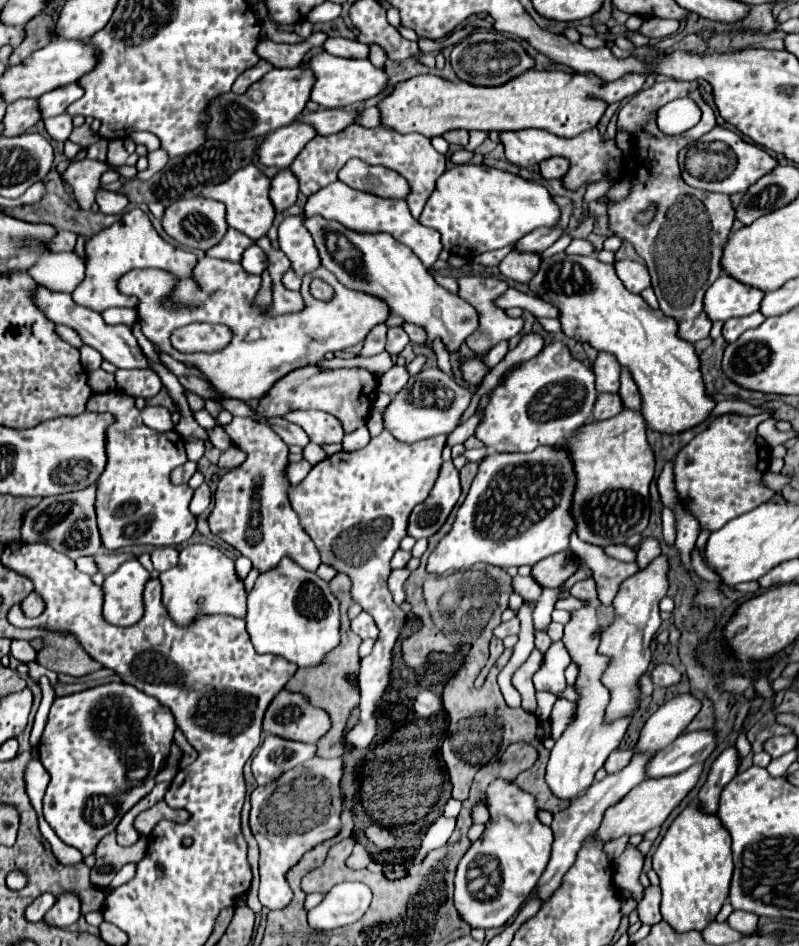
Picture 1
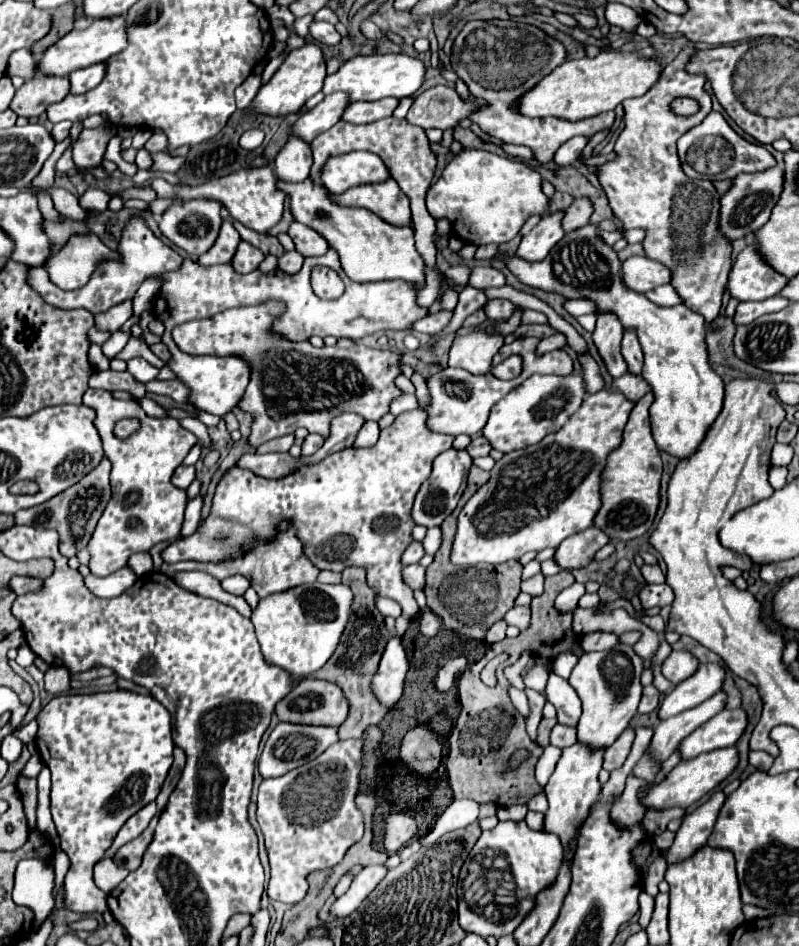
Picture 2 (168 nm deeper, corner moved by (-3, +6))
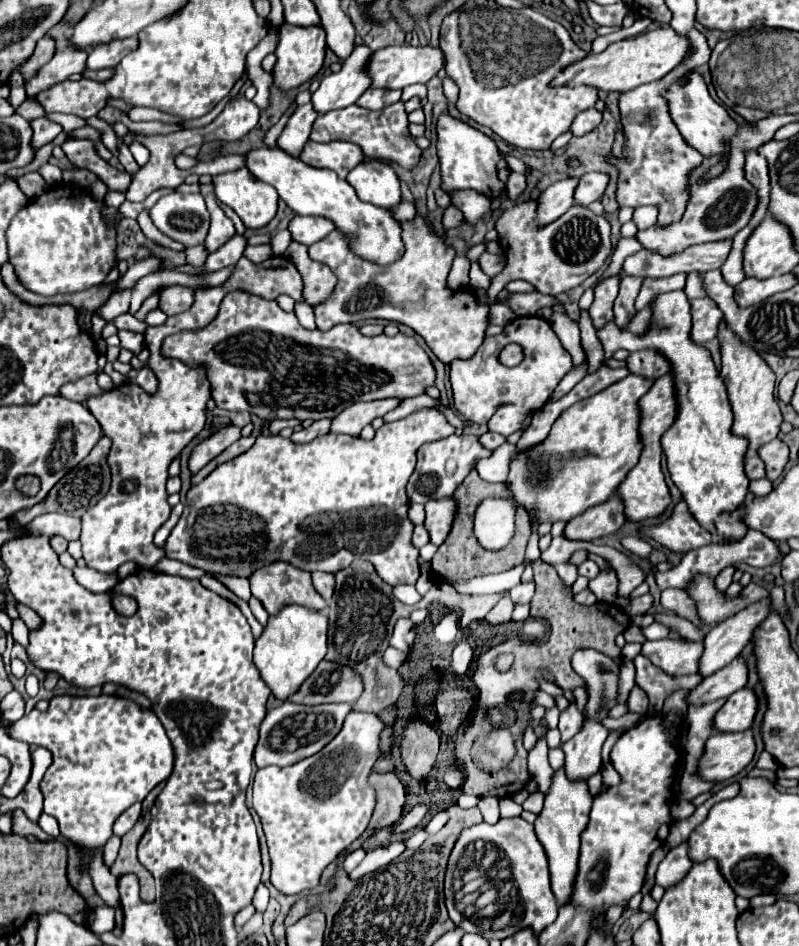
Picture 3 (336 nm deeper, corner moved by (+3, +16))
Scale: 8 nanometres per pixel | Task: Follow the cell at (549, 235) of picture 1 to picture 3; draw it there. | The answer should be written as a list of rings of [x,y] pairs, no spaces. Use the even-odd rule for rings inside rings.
[[[589,172],[585,176],[579,178],[579,184],[575,188],[575,204],[579,206],[589,206],[591,202],[599,200],[605,192],[605,186],[607,186],[609,178],[605,174],[599,174],[599,172]]]

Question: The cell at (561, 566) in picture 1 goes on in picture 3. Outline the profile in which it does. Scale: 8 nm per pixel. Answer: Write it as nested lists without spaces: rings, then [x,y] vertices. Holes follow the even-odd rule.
[[[611,496],[607,502],[593,506],[585,510],[581,516],[573,518],[565,526],[565,538],[567,540],[597,540],[607,534],[613,534],[615,530],[621,528],[625,522],[621,500],[617,496]]]

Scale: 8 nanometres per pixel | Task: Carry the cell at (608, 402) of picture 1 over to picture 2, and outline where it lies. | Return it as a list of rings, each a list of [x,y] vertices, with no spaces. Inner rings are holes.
[[[625,372],[623,376],[615,378],[611,386],[617,388],[617,390],[621,390],[625,394],[625,398],[629,398],[633,402],[637,402],[639,398],[643,398],[647,392],[651,392],[651,386],[643,380],[643,376],[635,376],[631,372]]]

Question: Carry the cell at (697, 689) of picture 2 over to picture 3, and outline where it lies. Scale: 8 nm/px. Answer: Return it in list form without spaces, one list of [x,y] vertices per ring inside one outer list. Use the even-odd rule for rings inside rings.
[[[771,600],[751,604],[749,608],[741,610],[737,616],[713,626],[703,638],[705,652],[699,660],[697,674],[701,678],[707,678],[717,670],[725,668],[733,658],[737,658],[741,650],[749,644],[753,626],[765,620],[769,606],[771,606]]]

